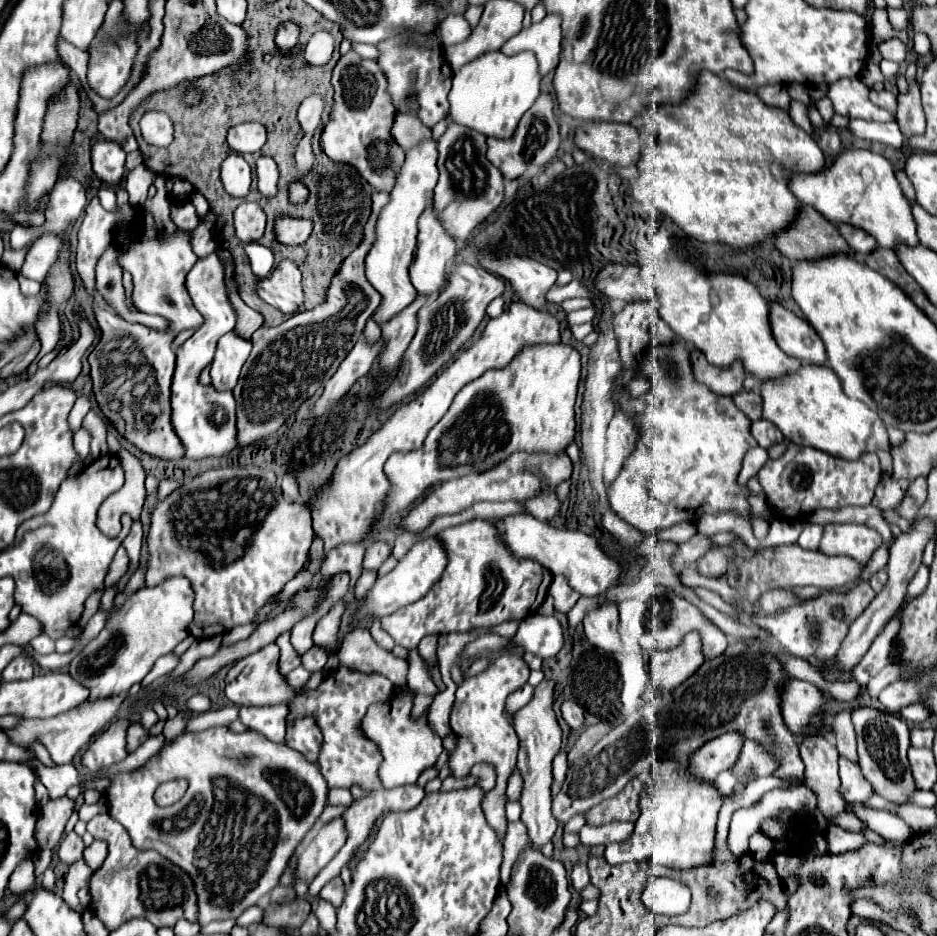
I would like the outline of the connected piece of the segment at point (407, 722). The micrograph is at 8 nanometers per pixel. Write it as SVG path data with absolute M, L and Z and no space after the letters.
M396 690L394 696L388 698L386 702L378 702L376 706L370 706L360 724L362 734L370 742L374 742L382 754L378 778L384 788L414 784L424 770L428 770L436 764L436 760L442 752L442 738L430 726L428 710L420 718L412 718L414 696L416 696L414 690L404 690L404 692Z

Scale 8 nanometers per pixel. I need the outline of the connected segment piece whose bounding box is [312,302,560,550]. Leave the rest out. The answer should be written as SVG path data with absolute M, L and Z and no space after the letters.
M514 302L510 304L508 312L504 312L500 318L492 318L484 328L482 336L474 340L468 350L460 352L460 356L452 364L448 364L448 368L428 388L424 388L418 394L418 398L398 408L390 416L390 420L368 438L364 446L356 448L338 462L330 486L324 488L312 502L314 532L324 540L324 548L330 550L340 542L358 542L368 534L372 518L378 506L382 504L382 500L386 498L390 486L382 470L384 462L392 452L410 452L420 448L430 428L436 422L440 422L440 418L448 412L448 406L454 402L462 386L480 378L486 370L498 370L502 366L508 366L508 362L512 362L526 346L558 344L558 342L560 342L558 320L548 312L532 310L532 306L528 304Z

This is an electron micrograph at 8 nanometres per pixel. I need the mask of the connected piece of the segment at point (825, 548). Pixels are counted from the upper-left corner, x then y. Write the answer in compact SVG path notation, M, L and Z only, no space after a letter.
M826 524L824 526L824 538L820 542L820 550L824 554L846 554L846 556L852 556L856 558L858 562L868 562L872 552L882 544L882 536L874 530L874 528L868 528L864 524Z

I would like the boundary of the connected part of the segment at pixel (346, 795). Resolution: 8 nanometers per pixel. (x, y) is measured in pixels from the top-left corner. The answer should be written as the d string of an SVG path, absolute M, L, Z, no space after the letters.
M332 788L328 794L330 794L328 796L328 804L332 804L332 806L346 806L346 808L350 808L352 802L354 802L350 790L346 790L346 788Z

